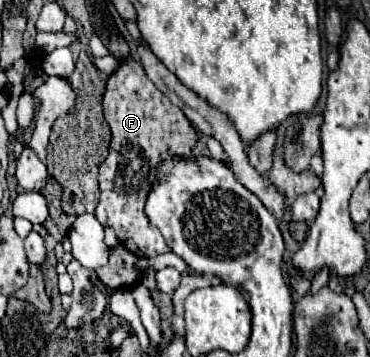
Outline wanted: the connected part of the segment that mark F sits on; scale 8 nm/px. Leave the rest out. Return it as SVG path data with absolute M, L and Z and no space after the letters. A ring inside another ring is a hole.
M135 59L121 61L119 69L109 77L103 95L103 113L107 125L111 127L111 143L105 163L99 167L101 197L95 209L95 217L103 227L113 227L117 239L131 253L139 257L163 255L169 251L169 247L165 245L159 229L151 227L143 207L147 195L151 193L153 181L157 179L157 163L173 157L193 157L199 133L183 115L183 111L171 105L171 101L153 83L149 83L141 63ZM149 87L151 95L141 95L143 91L149 91Z

